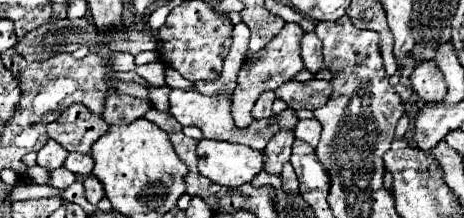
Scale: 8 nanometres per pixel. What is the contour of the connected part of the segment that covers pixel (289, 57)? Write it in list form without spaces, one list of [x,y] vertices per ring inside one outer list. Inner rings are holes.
[[[287,23],[281,33],[277,33],[255,57],[247,59],[239,71],[239,81],[237,87],[233,91],[233,107],[231,107],[231,115],[237,127],[247,127],[253,117],[251,117],[251,109],[259,97],[261,91],[265,89],[277,89],[279,85],[283,85],[285,81],[293,79],[301,69],[303,69],[303,61],[299,57],[299,41],[303,37],[303,29],[297,23]]]

